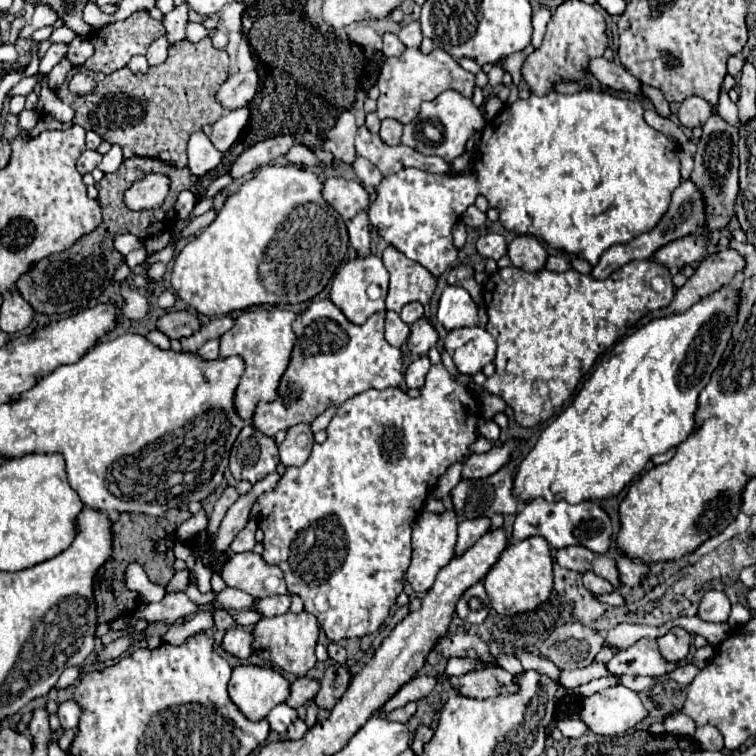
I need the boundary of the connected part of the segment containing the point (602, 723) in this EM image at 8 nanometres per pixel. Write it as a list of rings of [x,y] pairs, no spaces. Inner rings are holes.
[[[620,684],[592,694],[580,704],[580,718],[594,734],[602,736],[616,736],[628,732],[646,718],[646,710],[638,694]]]

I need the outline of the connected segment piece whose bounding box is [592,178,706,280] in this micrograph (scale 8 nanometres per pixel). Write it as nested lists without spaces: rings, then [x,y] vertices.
[[[688,178],[688,180],[682,180],[682,184],[672,192],[672,204],[670,204],[670,208],[666,210],[666,214],[662,216],[662,220],[660,220],[652,230],[648,230],[648,232],[636,236],[634,240],[630,240],[630,242],[626,242],[626,244],[616,244],[616,246],[608,248],[608,250],[602,254],[600,262],[594,266],[592,276],[602,280],[602,278],[610,276],[612,272],[616,272],[618,268],[622,268],[624,264],[628,264],[628,262],[632,262],[632,260],[652,258],[652,254],[654,254],[658,248],[662,248],[662,246],[666,246],[666,244],[670,244],[670,242],[674,242],[674,240],[678,240],[678,238],[684,238],[684,236],[688,236],[688,234],[698,232],[704,222],[706,222],[706,198],[702,196],[702,190],[694,184],[694,180],[690,180],[690,178]]]

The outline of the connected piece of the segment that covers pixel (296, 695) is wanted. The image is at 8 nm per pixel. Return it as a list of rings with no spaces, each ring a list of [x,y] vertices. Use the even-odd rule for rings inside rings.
[[[300,676],[300,678],[296,678],[296,682],[292,684],[292,692],[290,692],[290,698],[288,698],[286,702],[288,702],[292,708],[304,706],[306,702],[310,702],[310,700],[318,694],[318,688],[320,688],[320,680],[308,678],[308,676]]]

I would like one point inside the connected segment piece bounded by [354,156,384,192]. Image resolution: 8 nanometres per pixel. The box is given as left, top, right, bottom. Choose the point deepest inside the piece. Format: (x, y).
(369, 176)

